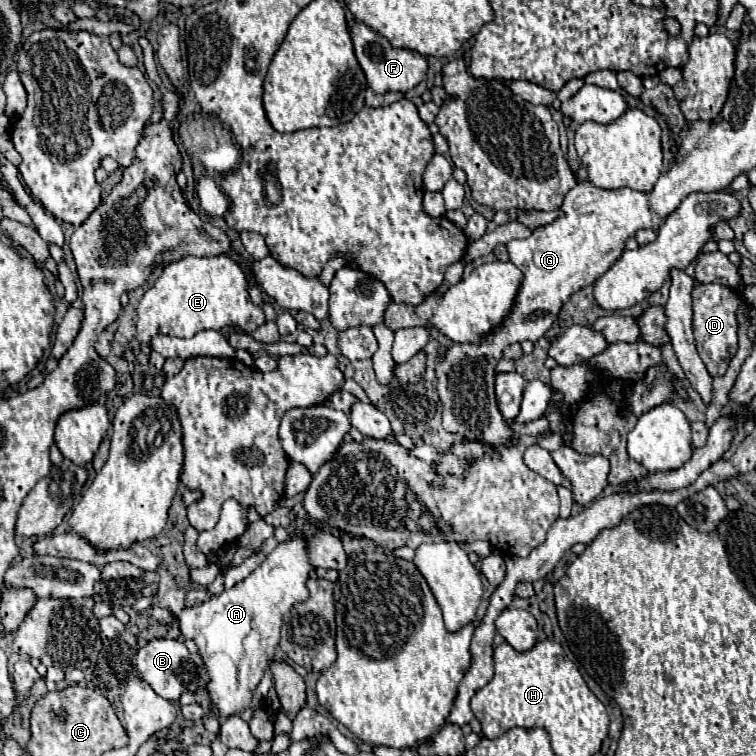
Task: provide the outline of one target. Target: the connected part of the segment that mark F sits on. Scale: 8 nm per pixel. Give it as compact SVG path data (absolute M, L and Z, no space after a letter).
M356 18L350 24L350 36L354 42L356 60L358 60L360 68L364 70L370 88L376 94L384 94L384 92L392 92L392 90L394 92L408 92L424 80L428 64L426 64L426 58L420 56L418 52L406 50L406 48L392 48L384 36L380 36L378 32L374 32L372 28L368 28L366 24L362 24Z

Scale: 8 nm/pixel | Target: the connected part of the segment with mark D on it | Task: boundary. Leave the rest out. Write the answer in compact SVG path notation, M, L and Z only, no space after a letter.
M696 284L692 292L692 306L694 306L694 320L692 320L692 330L694 330L694 344L696 350L708 368L710 376L724 376L728 370L728 362L736 356L738 352L738 318L736 312L740 304L744 302L742 296L720 284Z

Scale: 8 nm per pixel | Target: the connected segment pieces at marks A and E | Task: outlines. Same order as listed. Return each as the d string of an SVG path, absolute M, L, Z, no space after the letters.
M292 536L292 540L278 544L278 548L234 588L212 596L200 606L184 608L174 616L182 638L190 638L198 646L210 674L208 694L220 716L232 716L248 708L252 692L262 680L280 642L282 616L294 604L308 598L306 580L310 570L304 540Z
M218 254L210 258L184 256L178 262L168 264L154 286L142 296L136 328L142 350L148 354L150 338L156 334L192 338L200 330L212 328L228 334L230 326L238 326L252 332L260 324L264 324L264 310L250 300L244 270L228 254Z

